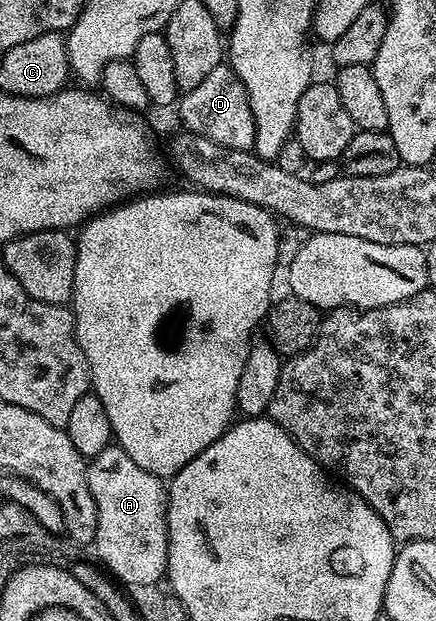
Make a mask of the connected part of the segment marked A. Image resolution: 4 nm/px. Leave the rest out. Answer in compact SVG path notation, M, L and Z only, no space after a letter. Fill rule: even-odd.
M112 443L96 457L87 461L87 482L93 491L93 503L97 503L97 535L94 552L99 552L103 565L127 587L141 584L159 585L167 571L167 498L164 482L154 477L145 467L137 467L133 459L118 444Z

